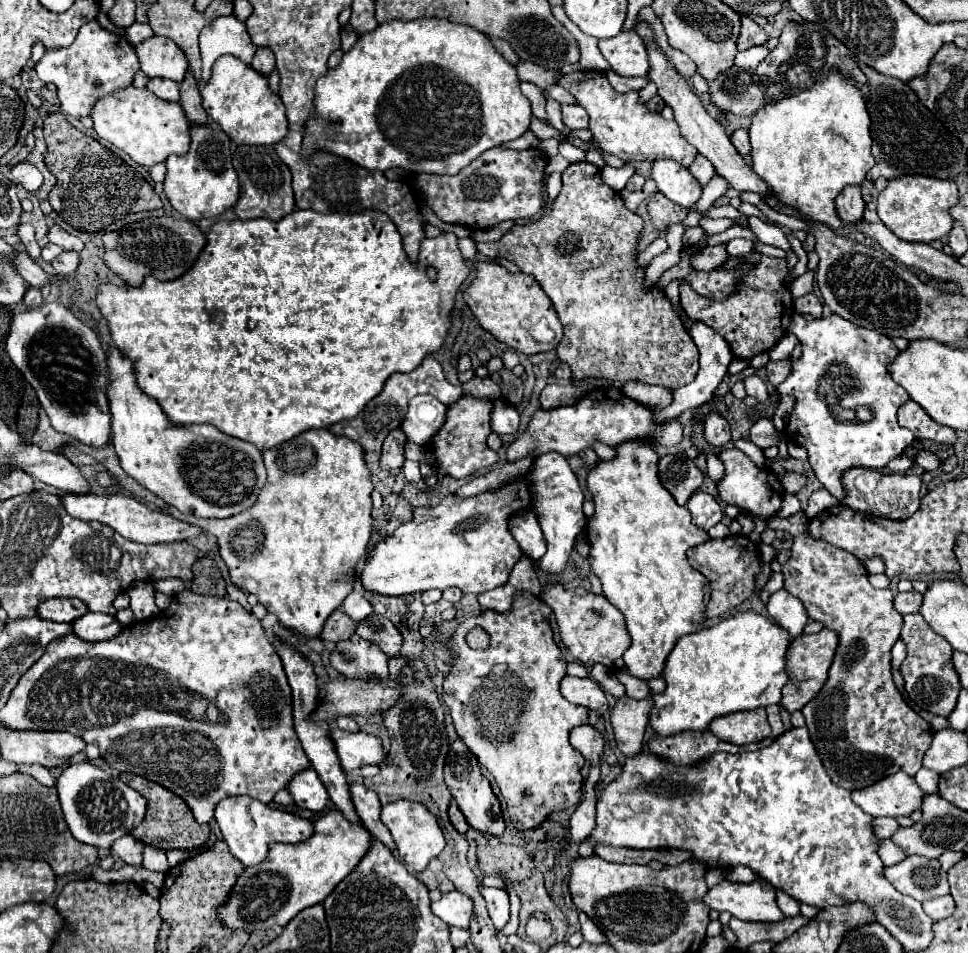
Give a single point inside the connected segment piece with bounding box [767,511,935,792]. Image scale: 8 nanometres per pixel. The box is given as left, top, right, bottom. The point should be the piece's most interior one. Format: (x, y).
(862, 728)

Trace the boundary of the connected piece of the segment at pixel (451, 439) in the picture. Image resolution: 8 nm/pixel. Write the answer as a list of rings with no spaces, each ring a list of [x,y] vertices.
[[[463,394],[457,402],[447,408],[447,420],[439,432],[427,444],[433,456],[433,466],[441,468],[451,478],[467,478],[479,470],[491,468],[499,462],[499,454],[487,446],[487,436],[491,434],[491,398],[477,398]]]

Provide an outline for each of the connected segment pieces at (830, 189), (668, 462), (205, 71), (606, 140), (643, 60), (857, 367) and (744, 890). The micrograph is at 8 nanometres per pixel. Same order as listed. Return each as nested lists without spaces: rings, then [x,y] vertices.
[[[831,68],[827,78],[815,82],[811,88],[759,108],[753,114],[749,136],[753,148],[753,170],[769,184],[773,192],[773,196],[765,202],[787,216],[803,216],[823,222],[835,230],[841,228],[841,220],[837,220],[835,214],[835,196],[849,184],[861,184],[865,174],[875,166],[869,128],[871,118],[863,92],[857,88],[857,80],[853,76],[845,76],[837,68]]]
[[[663,456],[659,460],[659,480],[675,502],[685,506],[703,484],[703,472],[685,456]]]
[[[219,16],[211,22],[211,26],[205,26],[199,34],[199,48],[201,48],[201,82],[205,84],[211,74],[211,66],[215,60],[223,54],[233,54],[241,62],[251,64],[251,58],[257,50],[253,44],[247,26],[237,20],[237,16]]]
[[[577,72],[577,82],[575,76],[563,76],[559,84],[569,90],[577,98],[577,102],[587,110],[589,130],[593,138],[599,140],[603,152],[613,154],[625,162],[653,162],[659,158],[671,158],[683,166],[689,166],[697,158],[699,152],[681,136],[675,120],[665,120],[659,112],[651,112],[645,102],[639,102],[639,92],[635,90],[627,94],[615,92],[603,72]]]
[[[619,32],[613,38],[599,40],[599,50],[619,76],[647,76],[649,56],[637,32]]]
[[[793,314],[789,332],[793,332],[801,346],[803,352],[797,360],[791,358],[791,374],[787,376],[785,382],[777,386],[779,394],[793,394],[795,398],[795,408],[791,412],[789,424],[785,428],[785,436],[807,448],[809,454],[809,464],[817,476],[817,480],[827,488],[837,500],[843,498],[845,488],[843,488],[843,474],[847,468],[885,468],[885,464],[897,456],[903,454],[903,450],[915,442],[913,432],[907,428],[901,428],[897,424],[897,411],[901,405],[909,400],[909,394],[893,382],[887,366],[889,362],[895,360],[899,350],[895,344],[881,332],[861,328],[837,314],[829,314],[825,318],[817,318],[807,322],[801,314]]]
[[[763,878],[751,884],[723,880],[703,896],[703,902],[717,912],[727,910],[741,920],[773,922],[783,918],[775,902],[775,888]]]

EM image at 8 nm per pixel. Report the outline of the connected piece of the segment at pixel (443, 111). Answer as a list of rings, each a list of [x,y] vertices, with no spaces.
[[[441,18],[389,20],[359,36],[337,68],[315,84],[313,114],[305,120],[301,156],[327,150],[367,170],[403,168],[409,172],[457,174],[485,150],[511,142],[529,130],[529,100],[519,90],[517,68],[475,28]]]

